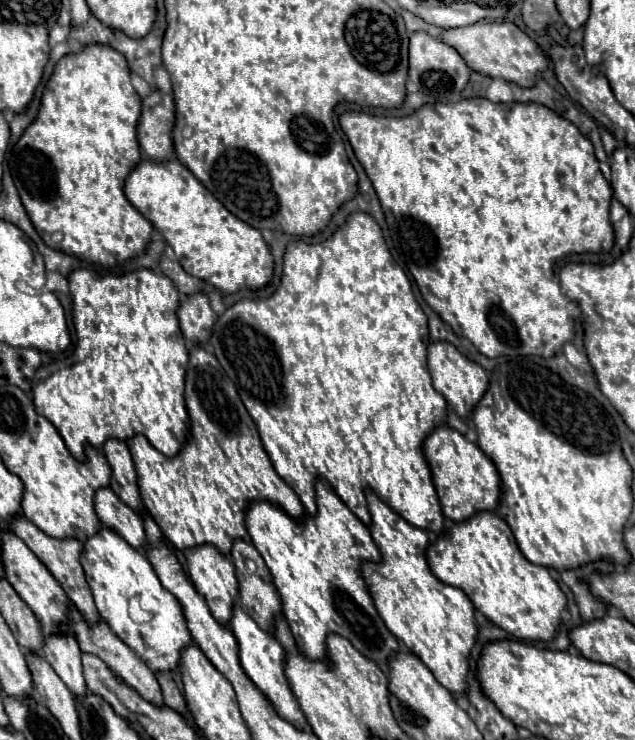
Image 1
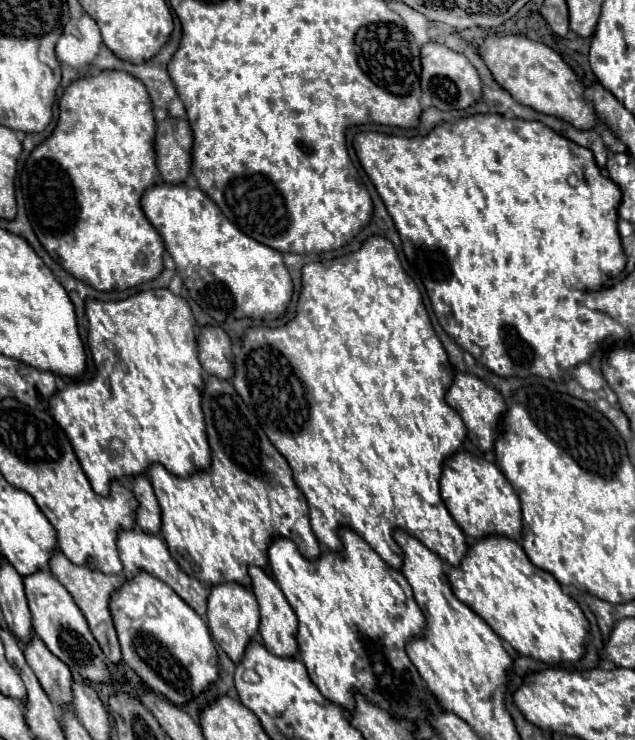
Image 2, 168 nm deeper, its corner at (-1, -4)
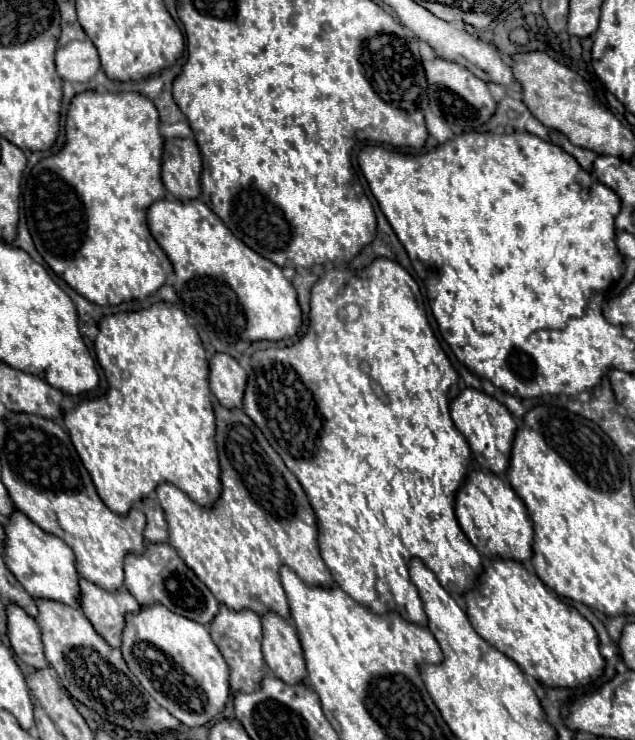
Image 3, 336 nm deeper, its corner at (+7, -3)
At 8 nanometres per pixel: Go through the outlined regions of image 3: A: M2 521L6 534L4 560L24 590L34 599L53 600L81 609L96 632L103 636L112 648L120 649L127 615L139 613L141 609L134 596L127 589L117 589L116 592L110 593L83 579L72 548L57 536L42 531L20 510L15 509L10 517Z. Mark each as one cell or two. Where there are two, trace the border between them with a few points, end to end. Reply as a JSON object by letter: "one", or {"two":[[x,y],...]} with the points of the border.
{"A":{"two":[[82,579],[79,581],[81,608]]}}

